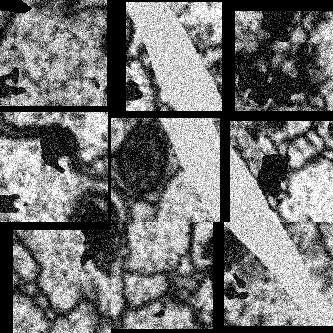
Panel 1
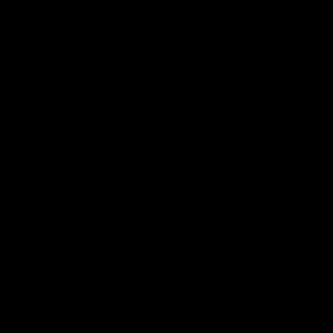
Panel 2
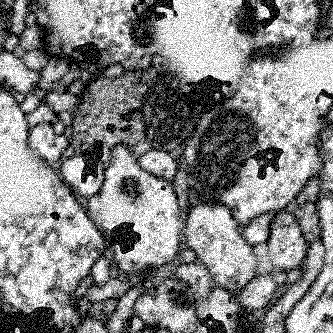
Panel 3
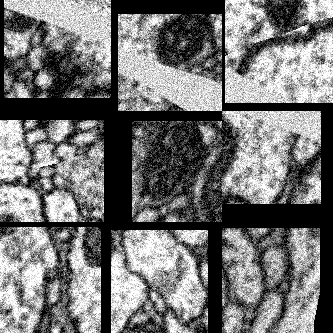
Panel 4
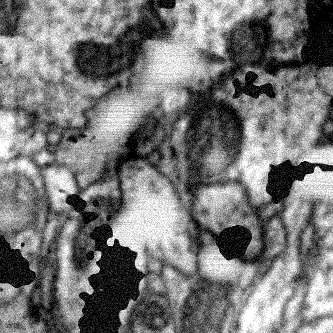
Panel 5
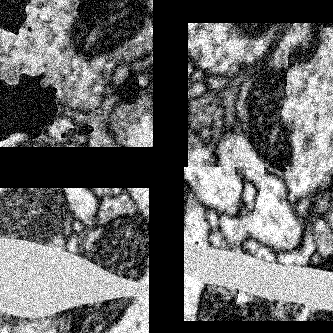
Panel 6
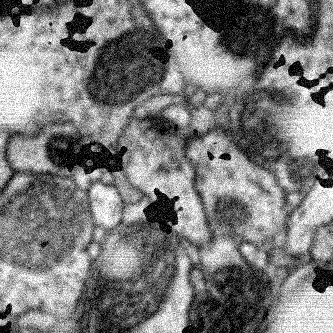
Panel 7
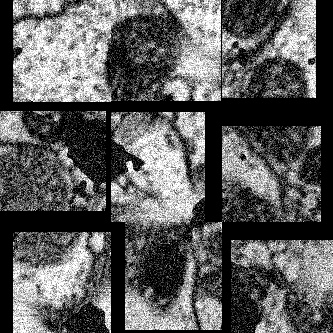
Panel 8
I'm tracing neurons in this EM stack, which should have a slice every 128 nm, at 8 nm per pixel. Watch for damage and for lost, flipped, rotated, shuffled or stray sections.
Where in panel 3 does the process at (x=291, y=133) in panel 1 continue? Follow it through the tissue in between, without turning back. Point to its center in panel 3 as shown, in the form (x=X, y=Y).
(x=6, y=68)

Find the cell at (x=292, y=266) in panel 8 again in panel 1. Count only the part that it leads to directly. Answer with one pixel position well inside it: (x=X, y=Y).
(x=17, y=255)

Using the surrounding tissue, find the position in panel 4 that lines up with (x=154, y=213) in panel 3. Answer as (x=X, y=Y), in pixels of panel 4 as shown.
(x=121, y=259)

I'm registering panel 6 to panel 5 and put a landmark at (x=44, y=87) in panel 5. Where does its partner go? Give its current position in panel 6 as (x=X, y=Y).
(x=58, y=65)

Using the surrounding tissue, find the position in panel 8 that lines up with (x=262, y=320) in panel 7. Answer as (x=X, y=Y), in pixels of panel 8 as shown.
(x=267, y=314)

